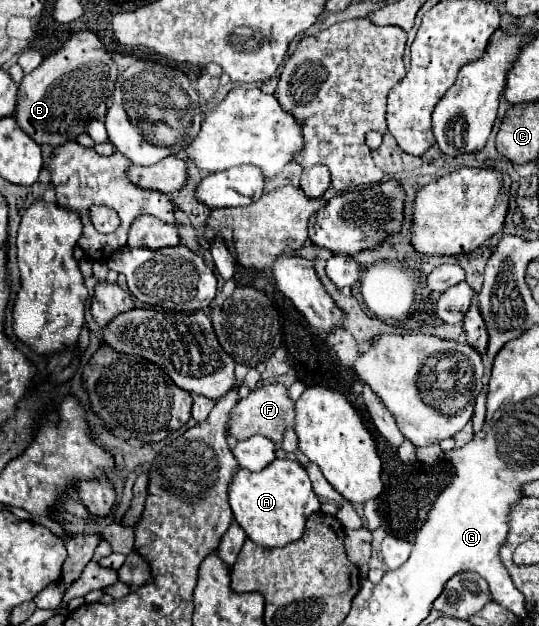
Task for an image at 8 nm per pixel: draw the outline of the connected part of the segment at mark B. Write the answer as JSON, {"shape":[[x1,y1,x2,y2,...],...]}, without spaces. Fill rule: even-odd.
{"shape":[[93,32,73,34,61,50,51,54,19,84,17,124,37,142,61,146,87,132,91,120,103,120,119,76,117,64]]}

